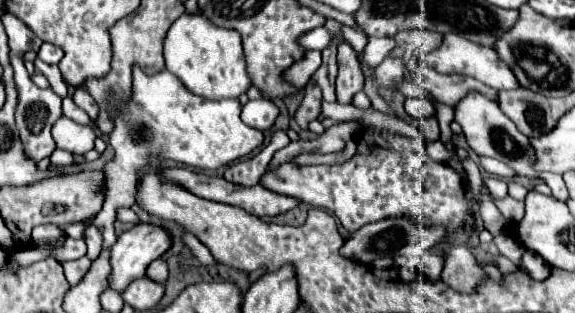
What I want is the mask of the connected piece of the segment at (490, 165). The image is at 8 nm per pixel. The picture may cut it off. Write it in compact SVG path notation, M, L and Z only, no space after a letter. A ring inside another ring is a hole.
M480 157L481 166L485 169L486 172L494 175L498 175L501 177L512 178L516 176L514 171L508 167L502 161L498 161L497 159L489 158L489 157Z

